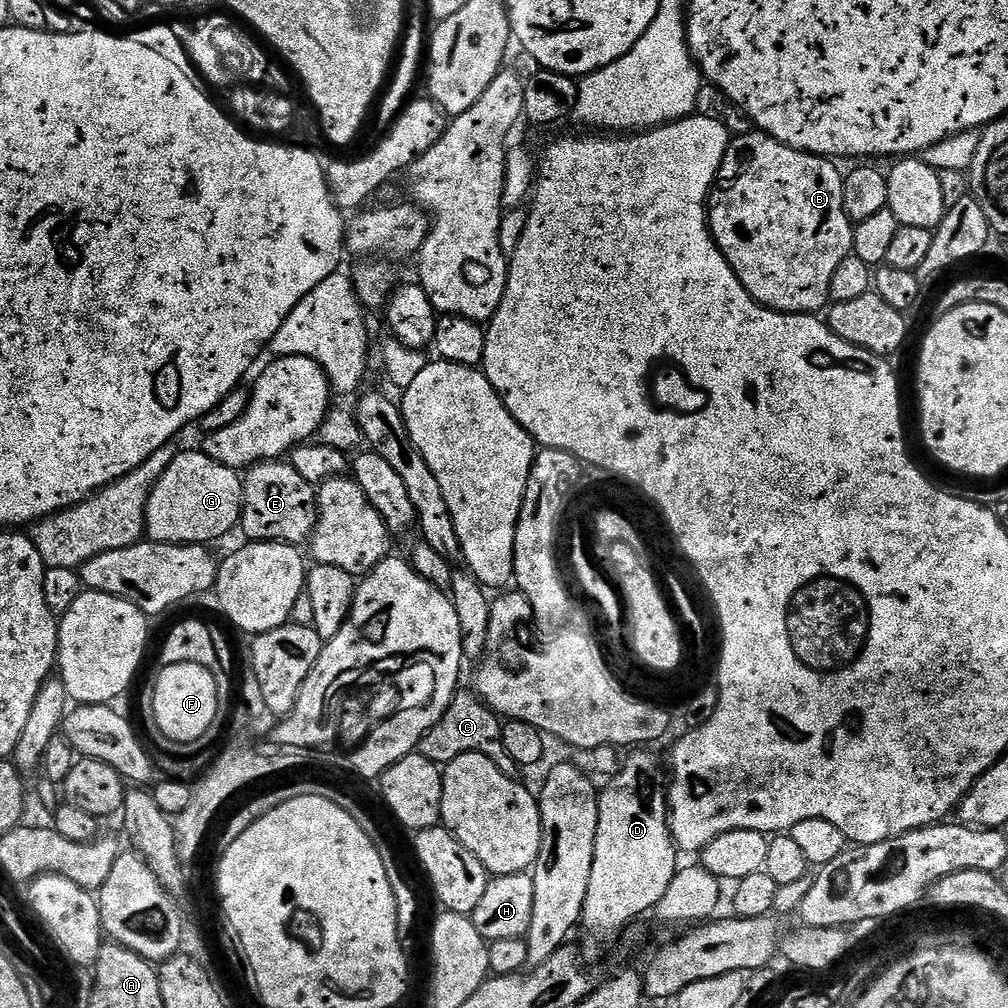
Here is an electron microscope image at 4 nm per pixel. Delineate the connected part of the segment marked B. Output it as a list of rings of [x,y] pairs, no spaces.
[[[751,130],[745,136],[740,136],[731,141],[724,155],[724,161],[720,167],[720,174],[712,189],[712,195],[708,198],[708,226],[712,229],[712,237],[716,239],[716,245],[722,250],[722,254],[730,262],[730,266],[736,272],[736,277],[742,282],[746,291],[766,308],[774,308],[777,312],[795,312],[797,314],[816,314],[819,308],[827,309],[830,304],[831,283],[834,282],[834,272],[842,263],[842,258],[853,255],[852,229],[854,222],[846,214],[844,209],[844,176],[835,168],[831,159],[815,156],[812,152],[803,152],[797,148],[786,146],[778,142],[773,136],[768,136],[759,130]]]

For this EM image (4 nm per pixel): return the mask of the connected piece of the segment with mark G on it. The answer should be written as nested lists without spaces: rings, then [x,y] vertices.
[[[202,450],[177,451],[174,462],[160,481],[152,488],[146,512],[146,536],[157,544],[202,544],[211,545],[211,540],[220,540],[227,532],[237,531],[240,515],[244,513],[244,481],[237,469],[210,458]]]

